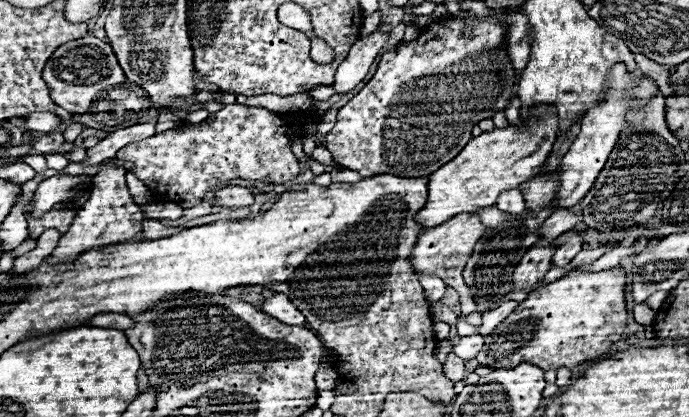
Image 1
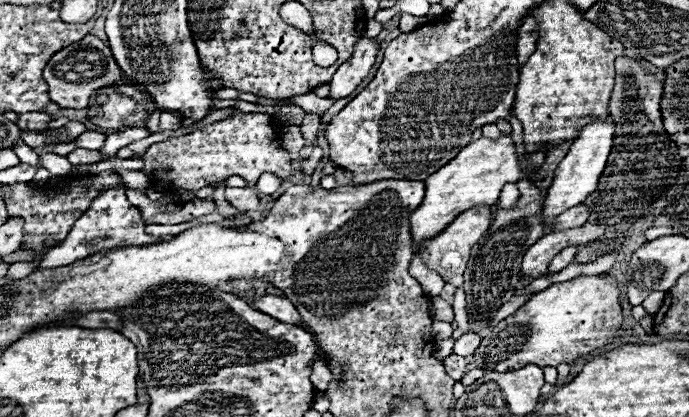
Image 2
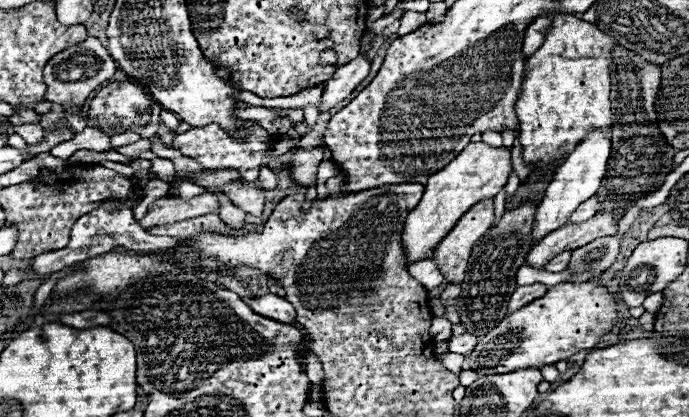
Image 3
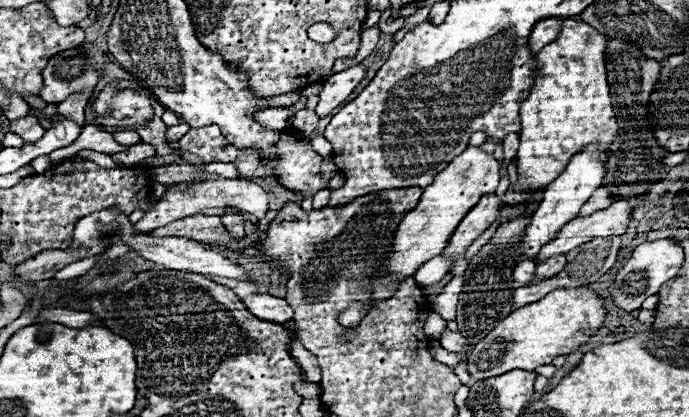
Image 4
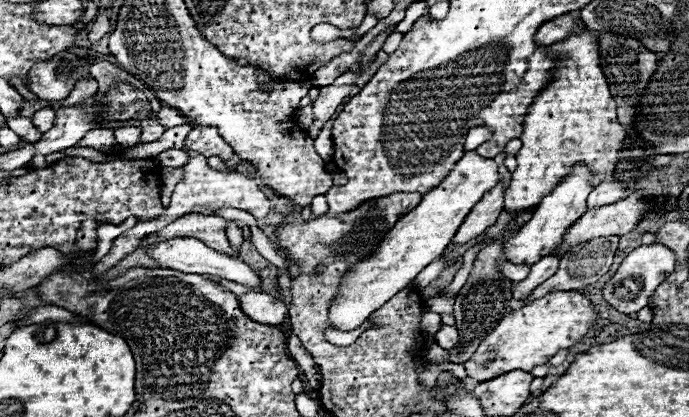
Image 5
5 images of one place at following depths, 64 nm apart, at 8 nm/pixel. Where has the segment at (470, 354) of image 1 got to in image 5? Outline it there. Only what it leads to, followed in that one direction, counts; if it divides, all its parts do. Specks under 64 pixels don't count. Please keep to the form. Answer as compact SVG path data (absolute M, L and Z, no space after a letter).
M442 324L440 330L434 334L434 338L436 338L436 342L438 342L440 348L450 350L450 348L454 348L458 344L458 330L454 326Z

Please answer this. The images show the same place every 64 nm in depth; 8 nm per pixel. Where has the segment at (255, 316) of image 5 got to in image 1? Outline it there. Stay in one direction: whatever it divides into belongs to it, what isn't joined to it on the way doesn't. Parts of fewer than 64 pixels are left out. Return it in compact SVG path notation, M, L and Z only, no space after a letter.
M274 294L272 298L266 298L262 304L262 312L270 314L272 318L278 318L284 324L302 326L306 322L304 316L296 310L296 306L284 294Z

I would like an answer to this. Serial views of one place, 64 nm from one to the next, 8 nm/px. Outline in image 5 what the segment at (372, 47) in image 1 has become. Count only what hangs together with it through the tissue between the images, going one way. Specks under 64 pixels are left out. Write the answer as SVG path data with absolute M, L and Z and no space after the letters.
M358 72L352 74L342 74L336 78L336 82L332 86L324 86L320 88L320 96L316 98L316 102L312 104L314 110L314 122L308 128L308 136L316 138L324 126L326 120L332 118L332 114L336 112L336 108L344 102L344 98L350 94L350 88L356 84L358 80Z

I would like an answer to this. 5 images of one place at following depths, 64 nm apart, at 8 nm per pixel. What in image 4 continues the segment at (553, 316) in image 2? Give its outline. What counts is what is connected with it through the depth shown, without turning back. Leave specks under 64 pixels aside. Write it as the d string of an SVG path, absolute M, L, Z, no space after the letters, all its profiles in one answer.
M586 286L552 290L542 300L526 304L508 314L484 340L480 340L466 362L468 372L476 380L486 380L510 370L532 372L542 364L552 364L556 356L570 354L586 344L590 336L602 326L604 314L604 300Z

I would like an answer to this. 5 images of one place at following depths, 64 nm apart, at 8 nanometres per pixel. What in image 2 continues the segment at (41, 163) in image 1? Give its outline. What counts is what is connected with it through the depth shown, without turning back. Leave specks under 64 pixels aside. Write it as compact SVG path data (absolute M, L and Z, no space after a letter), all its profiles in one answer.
M16 140L16 142L14 142L14 150L16 150L20 162L26 162L26 164L38 164L38 154L36 154L30 146L26 146L22 140Z

